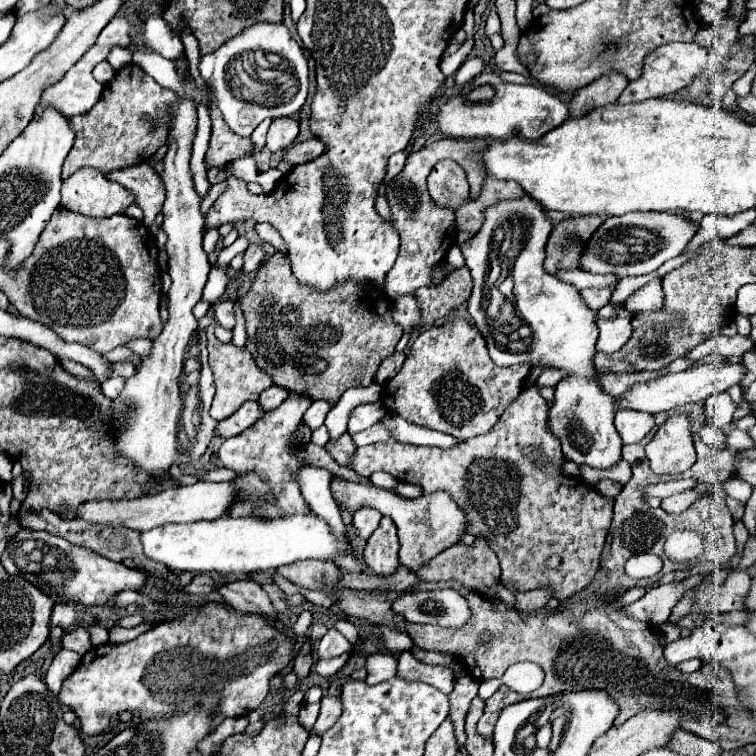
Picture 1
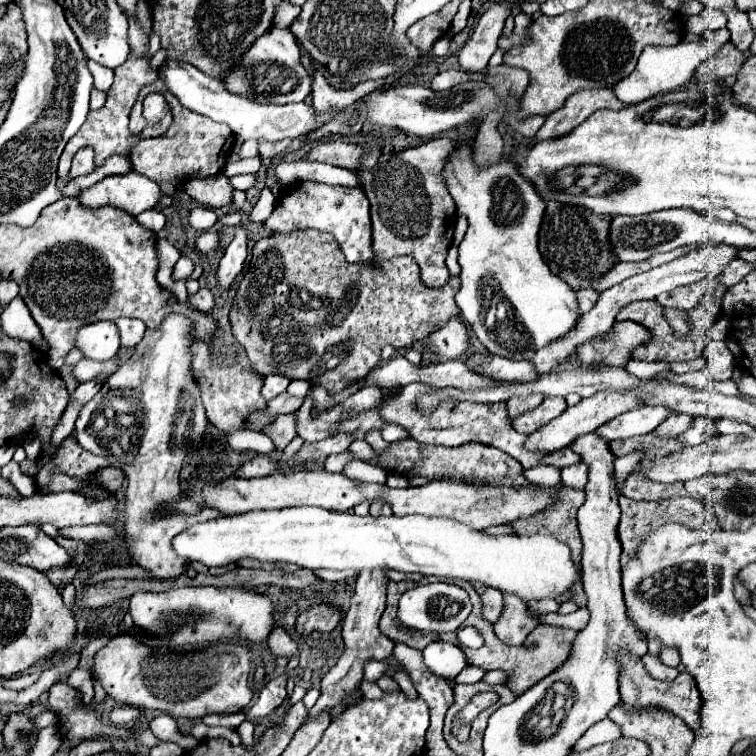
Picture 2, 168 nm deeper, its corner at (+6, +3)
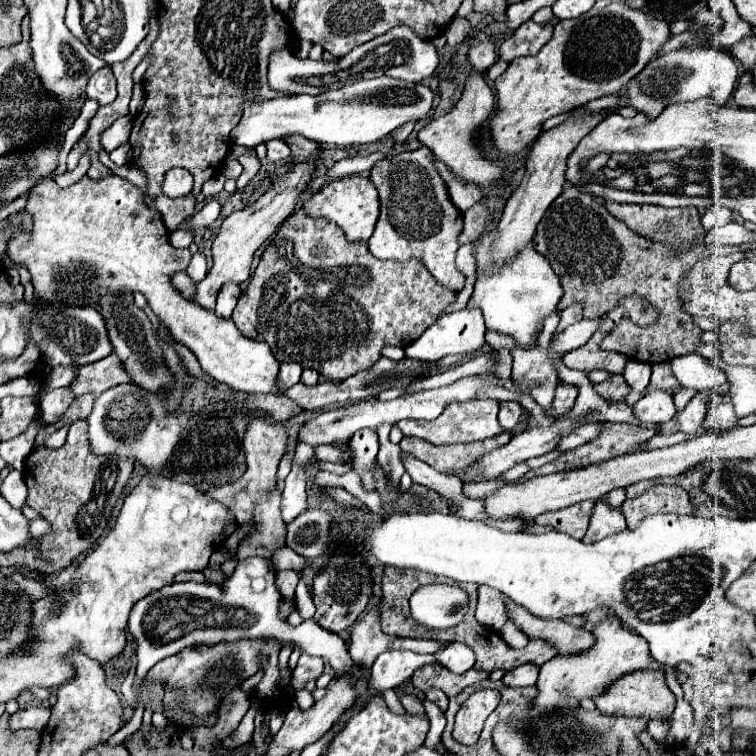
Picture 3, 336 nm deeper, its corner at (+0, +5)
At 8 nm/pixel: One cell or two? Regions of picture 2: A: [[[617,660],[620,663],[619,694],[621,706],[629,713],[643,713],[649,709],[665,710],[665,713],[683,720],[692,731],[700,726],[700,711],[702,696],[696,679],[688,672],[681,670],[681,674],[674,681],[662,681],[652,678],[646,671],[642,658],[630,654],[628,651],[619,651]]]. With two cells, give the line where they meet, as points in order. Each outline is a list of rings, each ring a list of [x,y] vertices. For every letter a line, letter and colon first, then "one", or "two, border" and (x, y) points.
A: one

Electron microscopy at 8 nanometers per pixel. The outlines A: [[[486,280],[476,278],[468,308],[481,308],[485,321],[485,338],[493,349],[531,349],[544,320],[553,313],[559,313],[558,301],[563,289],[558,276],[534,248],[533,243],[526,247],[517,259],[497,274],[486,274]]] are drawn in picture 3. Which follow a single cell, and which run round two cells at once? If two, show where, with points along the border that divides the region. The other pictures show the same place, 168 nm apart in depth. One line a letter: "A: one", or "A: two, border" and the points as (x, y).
A: two, border (487, 328), (489, 327), (501, 333), (511, 335), (520, 347)

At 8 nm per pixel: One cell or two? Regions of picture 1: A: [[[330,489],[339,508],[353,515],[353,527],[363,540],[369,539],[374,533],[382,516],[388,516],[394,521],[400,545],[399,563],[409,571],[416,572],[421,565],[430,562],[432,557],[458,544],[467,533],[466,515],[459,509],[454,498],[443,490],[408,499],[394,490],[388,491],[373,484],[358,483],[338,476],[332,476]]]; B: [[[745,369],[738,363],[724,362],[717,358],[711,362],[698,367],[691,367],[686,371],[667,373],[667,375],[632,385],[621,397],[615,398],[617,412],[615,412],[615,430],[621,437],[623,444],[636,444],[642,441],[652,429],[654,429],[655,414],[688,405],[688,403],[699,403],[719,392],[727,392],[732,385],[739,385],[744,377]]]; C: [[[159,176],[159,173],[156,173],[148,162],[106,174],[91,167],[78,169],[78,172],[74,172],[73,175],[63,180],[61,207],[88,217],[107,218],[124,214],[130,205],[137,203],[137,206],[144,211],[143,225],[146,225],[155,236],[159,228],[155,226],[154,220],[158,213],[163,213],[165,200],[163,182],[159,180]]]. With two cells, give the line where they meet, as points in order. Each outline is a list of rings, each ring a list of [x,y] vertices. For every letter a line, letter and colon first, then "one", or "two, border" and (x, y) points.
A: two, border (352, 514), (363, 506), (370, 506), (376, 508), (383, 515)
B: two, border (617, 411), (620, 409), (633, 409), (654, 415)
C: two, border (104, 176), (129, 188), (136, 202)

